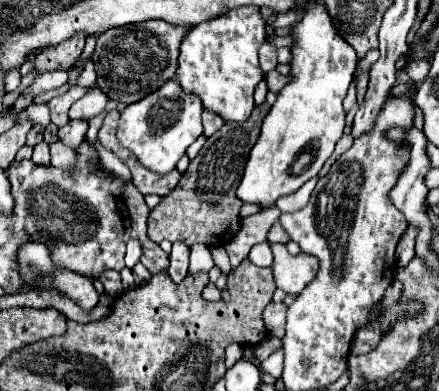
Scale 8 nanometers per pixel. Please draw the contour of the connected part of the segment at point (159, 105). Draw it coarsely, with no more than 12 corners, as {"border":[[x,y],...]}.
{"border":[[169,80],[121,112],[117,138],[167,174],[201,136],[201,100]]}

